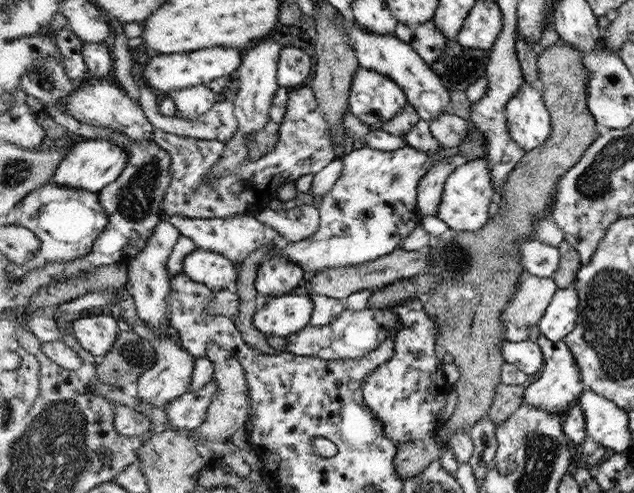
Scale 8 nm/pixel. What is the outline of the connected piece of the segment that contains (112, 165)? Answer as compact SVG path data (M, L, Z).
M86 139L74 145L54 174L54 183L101 193L119 180L130 164L130 153L106 139Z

